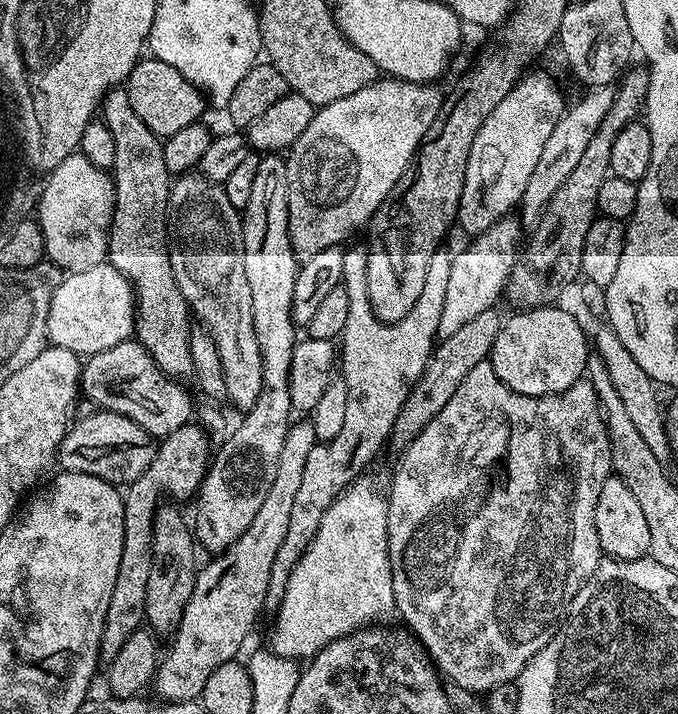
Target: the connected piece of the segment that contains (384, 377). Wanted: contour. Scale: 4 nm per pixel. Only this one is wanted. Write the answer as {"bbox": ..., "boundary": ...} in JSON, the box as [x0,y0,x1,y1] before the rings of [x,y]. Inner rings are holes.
{"bbox":[264,248,453,610],"boundary":[[[348,248],[342,262],[342,274],[344,275],[342,286],[346,290],[346,298],[350,298],[350,307],[346,317],[346,326],[338,337],[338,364],[344,372],[342,379],[346,382],[348,397],[346,398],[346,419],[342,422],[342,431],[336,434],[332,440],[317,442],[306,454],[306,466],[302,470],[302,482],[298,485],[298,494],[294,497],[294,507],[290,513],[290,526],[286,529],[286,538],[282,538],[282,546],[278,546],[278,554],[274,558],[274,566],[270,570],[270,586],[264,599],[264,607],[275,610],[280,607],[280,599],[284,597],[286,584],[294,566],[302,558],[302,554],[308,549],[308,544],[314,538],[326,510],[334,501],[353,484],[358,476],[365,471],[364,468],[380,452],[380,446],[389,443],[391,428],[407,396],[412,388],[418,383],[419,378],[426,370],[427,362],[434,349],[434,341],[438,337],[438,322],[441,321],[442,306],[445,305],[446,286],[449,285],[450,268],[453,253],[441,250],[430,258],[430,270],[426,270],[426,286],[422,286],[422,295],[418,302],[414,302],[414,310],[406,314],[393,324],[382,322],[374,314],[370,302],[370,290],[366,290],[366,262],[367,251],[356,248]]]}

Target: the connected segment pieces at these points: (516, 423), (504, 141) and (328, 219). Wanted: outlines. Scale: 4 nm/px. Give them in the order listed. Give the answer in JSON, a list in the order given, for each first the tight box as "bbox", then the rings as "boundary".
[{"bbox":[387,359,613,694],"boundary":[[[487,359],[478,362],[474,366],[474,370],[471,370],[470,374],[466,375],[462,384],[458,386],[458,390],[455,390],[454,396],[450,398],[450,402],[446,403],[446,406],[443,406],[442,410],[438,411],[437,416],[422,429],[421,433],[410,442],[406,449],[399,453],[398,458],[400,458],[400,465],[397,466],[396,473],[392,476],[392,492],[390,488],[390,491],[387,493],[388,557],[390,558],[390,570],[392,571],[392,581],[394,582],[396,612],[398,616],[401,616],[408,623],[406,625],[407,631],[415,639],[419,640],[420,647],[428,653],[428,659],[432,661],[445,681],[465,687],[466,690],[479,694],[487,694],[494,688],[511,685],[519,677],[521,670],[531,662],[532,658],[548,645],[550,638],[554,638],[554,634],[560,628],[560,622],[568,610],[568,605],[572,603],[572,599],[576,597],[580,587],[592,577],[594,570],[600,565],[602,559],[600,543],[598,542],[598,530],[594,526],[594,506],[598,506],[598,494],[602,491],[602,482],[606,482],[606,478],[613,475],[613,470],[608,431],[604,425],[604,413],[600,410],[598,394],[594,394],[594,386],[586,378],[574,382],[574,386],[570,386],[570,390],[560,393],[559,396],[527,396],[526,394],[518,394],[514,390],[510,390],[510,386],[506,386],[506,382],[502,382],[498,378],[498,374],[494,374],[492,361]]]},{"bbox":[458,72,566,238],"boundary":[[[531,72],[521,75],[510,94],[490,110],[490,118],[482,122],[482,130],[478,130],[474,146],[470,146],[458,213],[459,227],[464,227],[469,237],[475,238],[494,226],[519,205],[522,190],[526,190],[526,182],[530,182],[530,174],[538,166],[538,157],[564,114],[566,101],[559,86],[546,73]]]},{"bbox":[286,78,445,258],"boundary":[[[393,78],[377,79],[375,84],[357,90],[346,98],[338,98],[338,102],[330,102],[316,108],[314,118],[306,130],[293,143],[286,152],[286,182],[288,183],[288,229],[290,230],[290,242],[297,257],[307,258],[318,254],[318,250],[326,250],[343,245],[343,240],[348,240],[356,231],[363,229],[371,220],[372,215],[379,210],[381,204],[387,201],[388,197],[396,190],[396,185],[405,179],[406,173],[413,167],[414,157],[420,151],[420,145],[424,143],[432,123],[440,115],[440,106],[444,103],[445,93],[440,93],[435,83],[416,84],[413,81],[399,80]]]}]

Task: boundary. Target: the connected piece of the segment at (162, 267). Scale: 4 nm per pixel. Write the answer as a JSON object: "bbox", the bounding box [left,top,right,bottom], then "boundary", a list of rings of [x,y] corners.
{"bbox":[102,87,193,378],"boundary":[[[127,87],[109,88],[102,99],[102,119],[110,130],[110,138],[114,138],[114,166],[110,170],[114,184],[114,214],[108,231],[107,263],[118,270],[131,282],[138,301],[136,314],[135,339],[154,358],[156,365],[170,377],[186,378],[192,376],[190,362],[190,334],[193,330],[193,319],[186,298],[182,298],[182,290],[178,290],[178,282],[174,282],[174,270],[170,270],[170,254],[168,253],[168,189],[170,175],[163,158],[161,137],[155,136],[134,114],[134,106],[130,106]]]}

